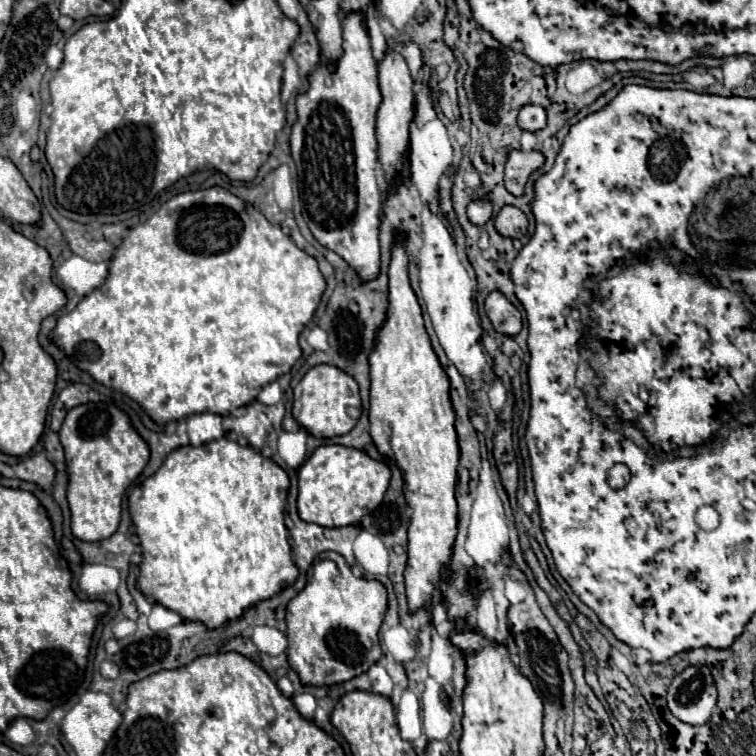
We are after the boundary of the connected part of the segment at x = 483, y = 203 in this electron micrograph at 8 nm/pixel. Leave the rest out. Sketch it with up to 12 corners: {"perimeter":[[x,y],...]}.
{"perimeter":[[472,200],[466,214],[472,224],[482,226],[492,218],[492,204]]}

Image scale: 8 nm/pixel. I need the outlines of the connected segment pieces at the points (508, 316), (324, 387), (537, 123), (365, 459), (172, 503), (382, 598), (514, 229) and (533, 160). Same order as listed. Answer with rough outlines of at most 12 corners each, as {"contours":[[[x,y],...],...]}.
{"contours":[[[498,290],[486,298],[496,332],[514,336],[522,328],[518,308]],[[310,368],[294,388],[292,416],[314,438],[358,422],[356,380]],[[526,104],[518,112],[518,126],[528,132],[546,126],[546,110]],[[320,446],[298,468],[298,516],[360,524],[390,484],[366,452]],[[220,438],[128,496],[144,596],[206,628],[294,584],[288,474]],[[322,552],[286,608],[288,664],[334,686],[382,656],[386,588]],[[504,206],[494,218],[502,236],[522,238],[528,218],[516,206]],[[536,150],[508,154],[504,186],[522,196],[526,180],[544,164]]]}

